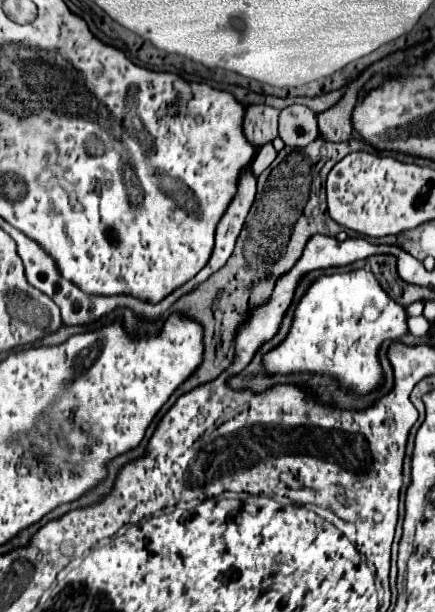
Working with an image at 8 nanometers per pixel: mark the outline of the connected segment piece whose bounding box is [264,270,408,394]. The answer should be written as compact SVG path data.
M354 270L332 276L320 276L298 302L294 312L294 324L288 338L272 352L264 356L264 366L268 374L290 374L290 372L310 372L310 374L330 374L340 380L344 388L358 394L374 390L382 382L382 368L378 362L378 348L384 340L400 338L408 332L408 314L398 306L376 282L370 270Z

